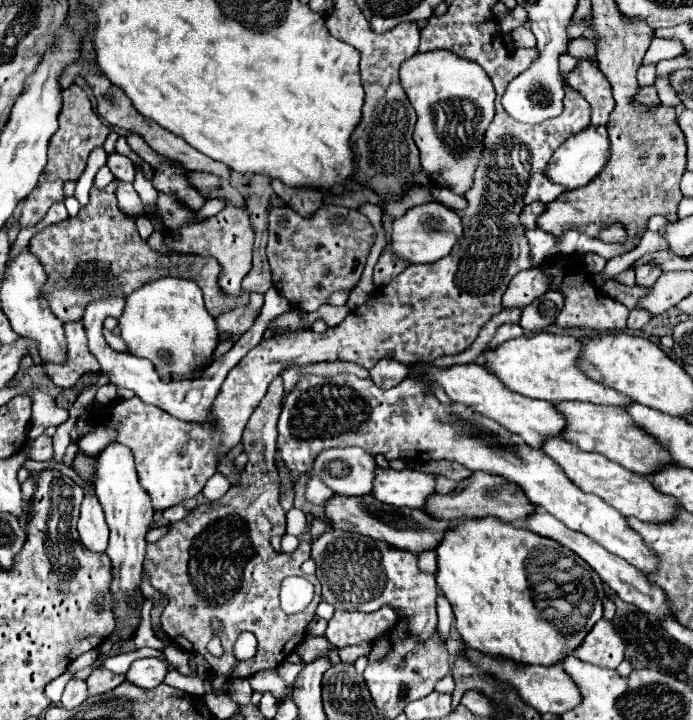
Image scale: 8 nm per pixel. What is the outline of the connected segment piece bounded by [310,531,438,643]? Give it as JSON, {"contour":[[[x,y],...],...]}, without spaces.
{"contour":[[[328,531],[312,541],[310,557],[316,563],[316,577],[322,583],[322,597],[334,609],[372,613],[382,605],[390,605],[400,611],[400,617],[410,619],[410,631],[416,641],[424,643],[436,633],[438,587],[434,575],[418,571],[414,553],[358,533]]]}

